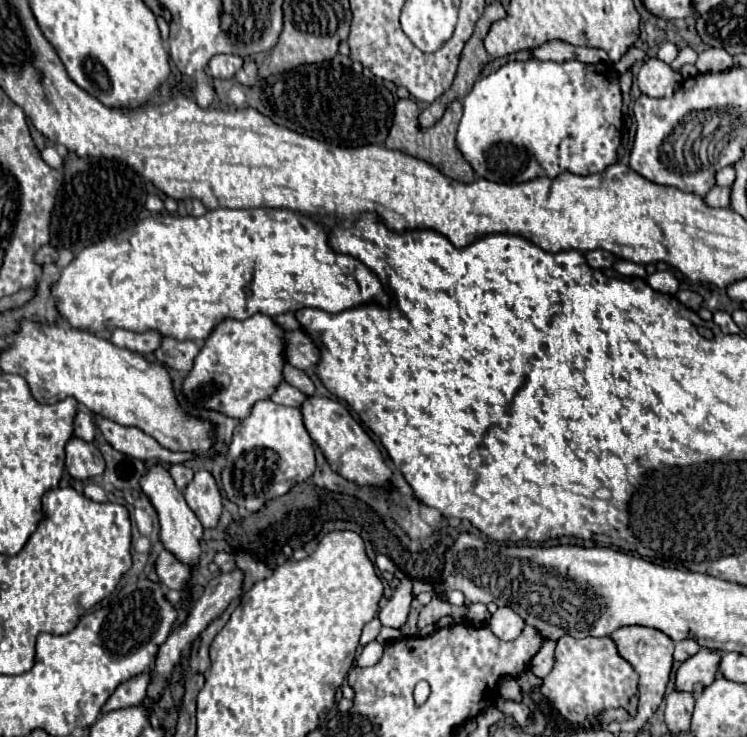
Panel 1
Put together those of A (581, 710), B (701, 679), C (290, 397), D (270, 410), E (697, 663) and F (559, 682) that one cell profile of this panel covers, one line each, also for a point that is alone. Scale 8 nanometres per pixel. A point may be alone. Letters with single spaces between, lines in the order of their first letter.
A F
B E
C
D

